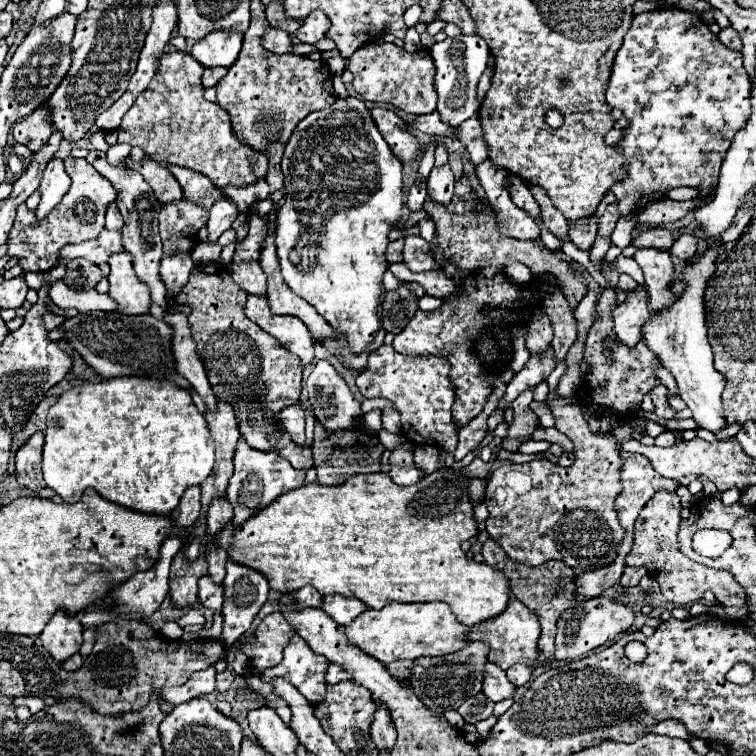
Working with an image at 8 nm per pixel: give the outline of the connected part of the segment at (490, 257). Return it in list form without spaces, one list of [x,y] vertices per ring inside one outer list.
[[[470,192],[466,196],[454,196],[450,200],[450,204],[446,204],[446,206],[440,204],[440,202],[436,202],[436,200],[432,200],[428,196],[424,200],[424,206],[422,208],[424,208],[424,212],[436,224],[436,236],[432,240],[432,254],[434,254],[436,262],[440,266],[444,266],[446,262],[454,262],[456,264],[456,274],[452,276],[452,280],[454,280],[458,292],[456,294],[450,294],[438,310],[432,310],[432,312],[418,310],[414,314],[414,318],[408,322],[408,326],[400,334],[394,336],[392,346],[400,354],[410,354],[410,356],[444,356],[444,358],[448,358],[448,362],[450,362],[448,378],[450,378],[450,382],[454,386],[454,392],[456,392],[456,400],[454,400],[454,406],[452,406],[452,418],[454,418],[454,422],[456,422],[456,426],[460,430],[460,428],[464,428],[472,418],[476,418],[484,410],[484,404],[486,404],[488,396],[492,394],[494,384],[488,382],[486,376],[498,376],[508,366],[508,362],[510,362],[510,354],[504,352],[504,350],[500,350],[498,356],[496,358],[488,358],[488,364],[486,364],[484,356],[478,350],[478,340],[484,338],[486,334],[492,336],[492,330],[494,328],[504,328],[504,340],[508,344],[512,344],[512,334],[510,334],[512,326],[518,326],[518,324],[526,326],[528,320],[530,320],[530,316],[532,316],[532,312],[536,308],[540,308],[542,294],[538,292],[538,288],[534,284],[520,288],[514,280],[510,280],[506,276],[506,264],[508,262],[516,262],[516,260],[522,262],[522,264],[526,264],[532,270],[534,282],[544,280],[542,278],[544,274],[554,276],[556,278],[556,288],[566,296],[566,300],[568,300],[568,304],[570,304],[572,310],[580,304],[580,300],[584,298],[584,294],[588,292],[588,288],[584,284],[584,276],[572,268],[572,260],[568,260],[566,256],[554,252],[550,248],[546,248],[540,238],[536,238],[536,240],[516,240],[516,238],[510,238],[510,236],[500,234],[500,230],[496,226],[496,216],[492,212],[492,206],[486,204],[484,196],[478,194],[478,192]]]

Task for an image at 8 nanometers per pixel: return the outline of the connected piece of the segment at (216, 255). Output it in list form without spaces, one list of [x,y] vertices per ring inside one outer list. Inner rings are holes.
[[[200,242],[194,250],[192,250],[192,260],[194,264],[208,264],[208,262],[218,262],[220,260],[220,244],[204,244]]]

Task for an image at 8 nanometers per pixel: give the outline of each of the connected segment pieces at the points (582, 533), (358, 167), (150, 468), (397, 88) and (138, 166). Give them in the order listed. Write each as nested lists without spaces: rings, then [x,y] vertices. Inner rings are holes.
[[[562,360],[546,378],[550,386],[548,406],[556,418],[558,432],[564,432],[576,446],[576,462],[564,468],[546,459],[537,459],[528,464],[502,464],[494,470],[488,478],[484,498],[490,512],[486,532],[514,562],[538,566],[552,558],[564,560],[566,566],[578,572],[588,572],[612,564],[624,538],[624,528],[616,518],[614,506],[616,494],[620,494],[620,454],[616,452],[613,433],[606,436],[593,433],[576,400],[556,394],[556,386],[564,372],[566,362]],[[576,510],[590,512],[592,516],[564,516]]]
[[[338,98],[332,106],[324,108],[324,110],[318,110],[318,112],[312,112],[308,114],[294,130],[294,134],[290,136],[288,144],[286,144],[286,152],[284,152],[284,158],[282,158],[282,172],[284,172],[284,192],[286,192],[286,198],[284,198],[284,204],[282,208],[278,210],[278,220],[276,220],[276,252],[278,252],[278,260],[280,260],[280,266],[282,266],[282,276],[284,276],[284,282],[288,284],[288,288],[298,294],[300,298],[304,298],[308,304],[312,304],[316,308],[316,312],[320,316],[324,316],[324,320],[332,326],[334,330],[334,338],[324,338],[322,340],[322,346],[334,354],[336,358],[340,358],[340,362],[350,368],[350,370],[356,370],[356,372],[362,372],[366,368],[366,360],[368,360],[368,354],[372,350],[376,350],[382,342],[384,342],[384,336],[386,331],[381,326],[381,320],[377,315],[377,308],[381,308],[381,304],[384,300],[384,292],[382,291],[382,278],[384,278],[384,272],[388,270],[388,262],[384,258],[384,252],[386,252],[386,246],[388,246],[388,232],[394,228],[392,224],[396,224],[400,220],[400,212],[404,208],[404,190],[402,190],[402,162],[392,154],[392,150],[386,146],[382,134],[378,132],[368,108],[364,106],[362,100],[358,98],[348,98],[348,100],[342,100]],[[346,322],[354,322],[358,328],[362,326],[368,326],[368,324],[380,324],[376,334],[374,334],[374,340],[366,344],[366,350],[360,352],[360,354],[354,354],[346,342]]]
[[[120,376],[120,378],[108,378],[100,382],[86,382],[82,386],[70,388],[64,392],[54,406],[48,410],[48,422],[46,422],[46,442],[44,442],[44,460],[42,460],[42,470],[44,470],[44,480],[46,484],[64,500],[64,502],[76,502],[80,500],[82,492],[86,488],[94,488],[102,498],[112,500],[120,506],[130,506],[132,510],[140,512],[152,512],[152,514],[170,514],[176,506],[180,496],[184,494],[186,488],[200,484],[214,466],[214,438],[208,430],[204,414],[200,414],[190,398],[190,392],[176,386],[174,382],[168,380],[152,380],[152,378],[136,378],[136,376]]]
[[[372,42],[370,46],[362,46],[348,60],[348,70],[354,74],[352,86],[362,96],[362,100],[370,102],[388,102],[408,114],[428,114],[436,110],[436,90],[434,90],[434,62],[426,50],[418,50],[414,54],[406,52],[388,42]]]
[[[126,158],[128,168],[140,172],[144,176],[144,180],[150,184],[150,188],[154,190],[156,198],[166,204],[172,200],[180,200],[182,198],[182,188],[178,184],[178,180],[170,174],[170,170],[162,164],[158,164],[152,158],[144,158],[142,162],[132,162],[132,158]]]

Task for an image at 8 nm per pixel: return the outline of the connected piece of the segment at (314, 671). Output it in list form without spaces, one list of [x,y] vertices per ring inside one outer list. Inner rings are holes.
[[[294,632],[290,644],[284,648],[284,658],[278,666],[268,668],[260,674],[262,682],[272,684],[274,678],[286,678],[296,690],[312,704],[320,704],[326,694],[326,672],[328,662],[324,656],[314,654],[304,638]]]

